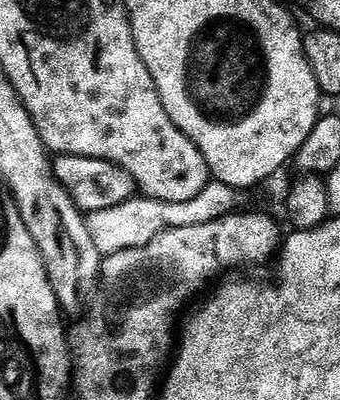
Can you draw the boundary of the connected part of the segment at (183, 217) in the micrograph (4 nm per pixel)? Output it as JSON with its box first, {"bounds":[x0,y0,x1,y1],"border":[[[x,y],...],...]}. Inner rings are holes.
{"bounds":[88,181,238,256],"border":[[[211,181],[203,193],[191,197],[191,201],[159,201],[134,197],[115,209],[99,209],[88,212],[91,239],[99,249],[101,256],[123,253],[129,249],[146,247],[159,233],[167,229],[187,229],[191,225],[207,225],[211,221],[232,214],[236,207],[238,188],[228,187],[225,183]]]}

